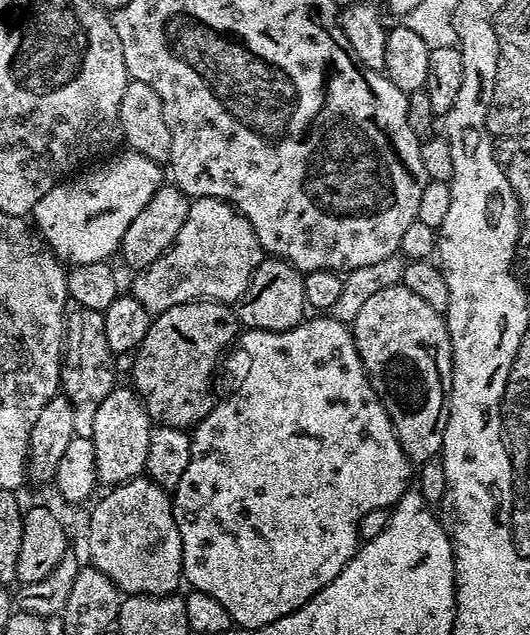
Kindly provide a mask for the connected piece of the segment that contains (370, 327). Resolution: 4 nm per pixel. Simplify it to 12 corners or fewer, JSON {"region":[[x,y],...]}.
{"region":[[397,283],[352,330],[411,464],[441,452],[452,377],[443,312]]}

